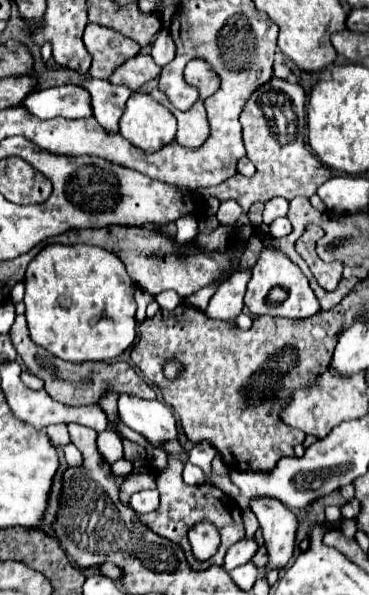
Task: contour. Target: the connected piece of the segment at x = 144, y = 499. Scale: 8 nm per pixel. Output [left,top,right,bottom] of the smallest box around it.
[129,490,159,514]

